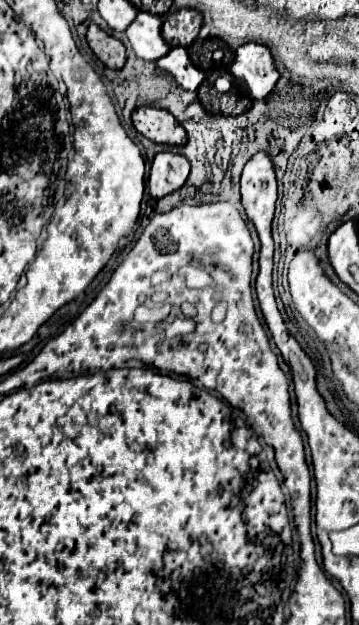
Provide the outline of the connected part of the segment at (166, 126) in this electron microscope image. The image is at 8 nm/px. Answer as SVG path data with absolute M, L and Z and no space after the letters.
M138 107L132 113L134 127L138 133L148 137L154 143L164 145L186 145L188 135L184 127L164 109L152 109L152 107Z

